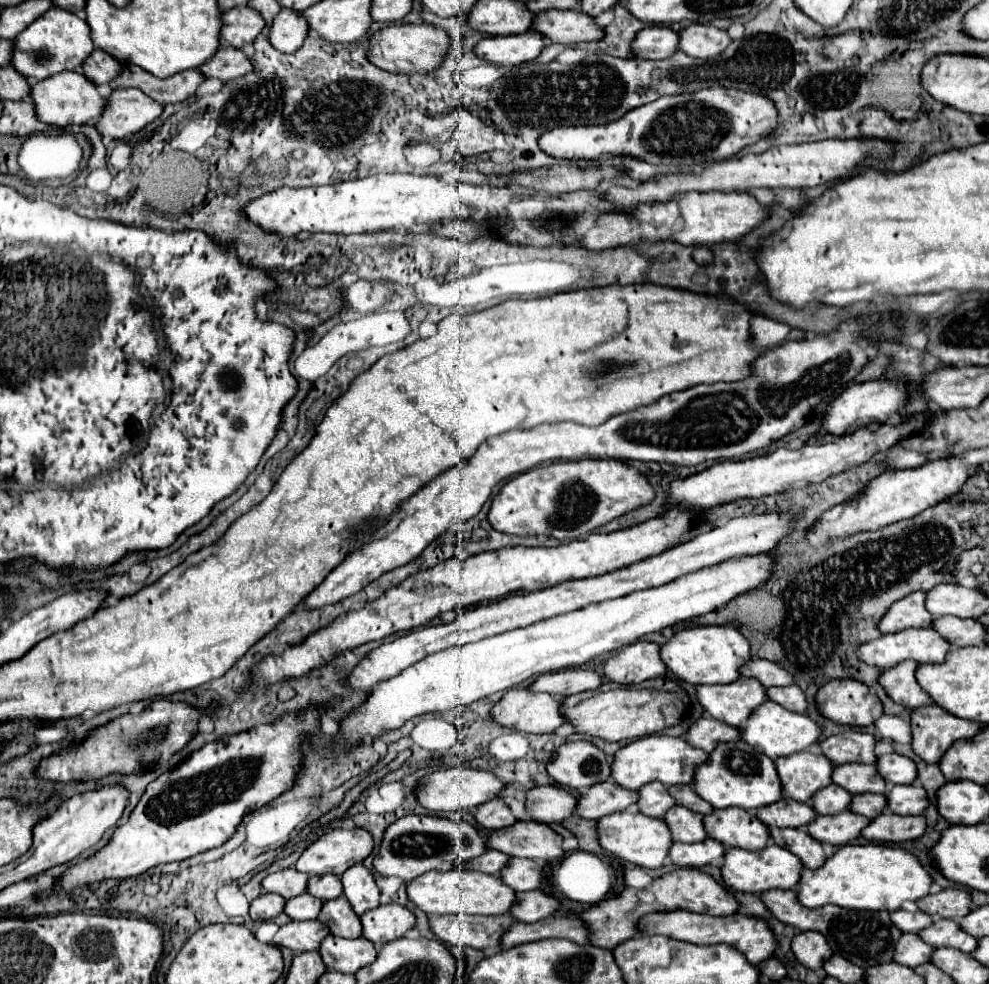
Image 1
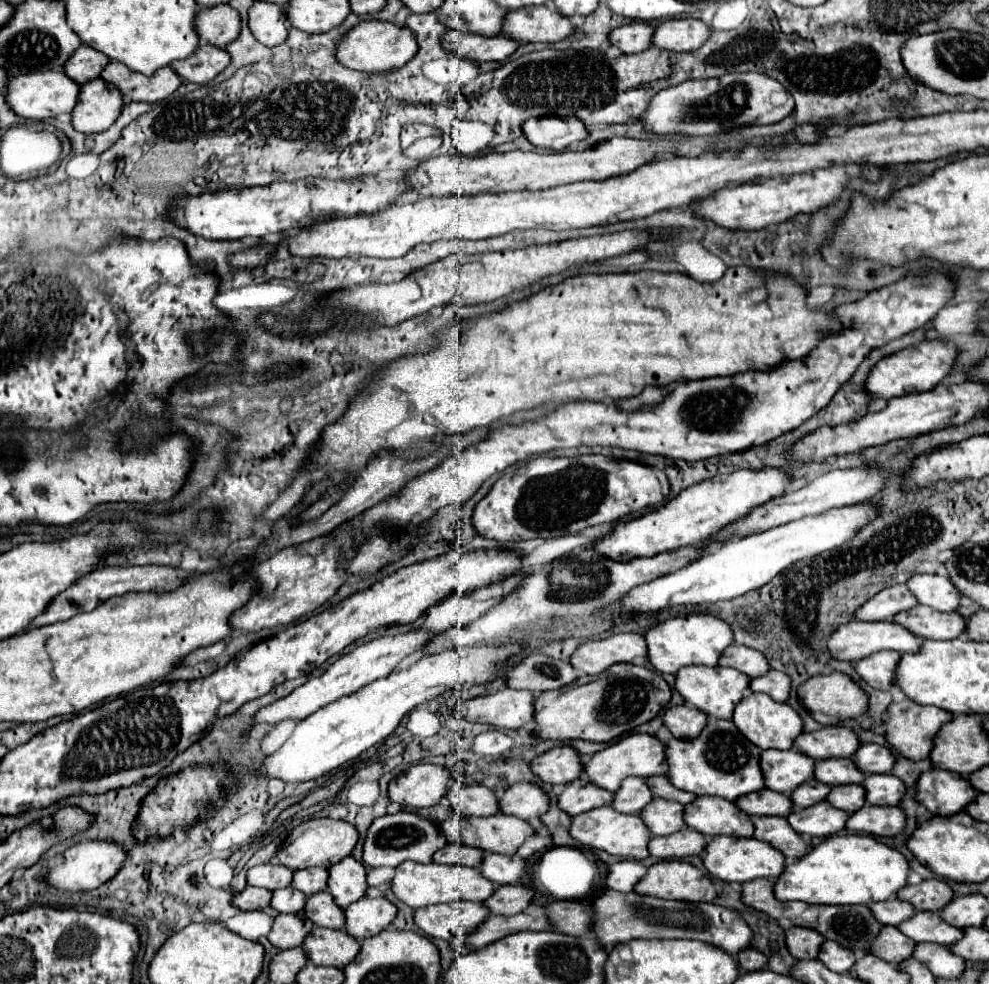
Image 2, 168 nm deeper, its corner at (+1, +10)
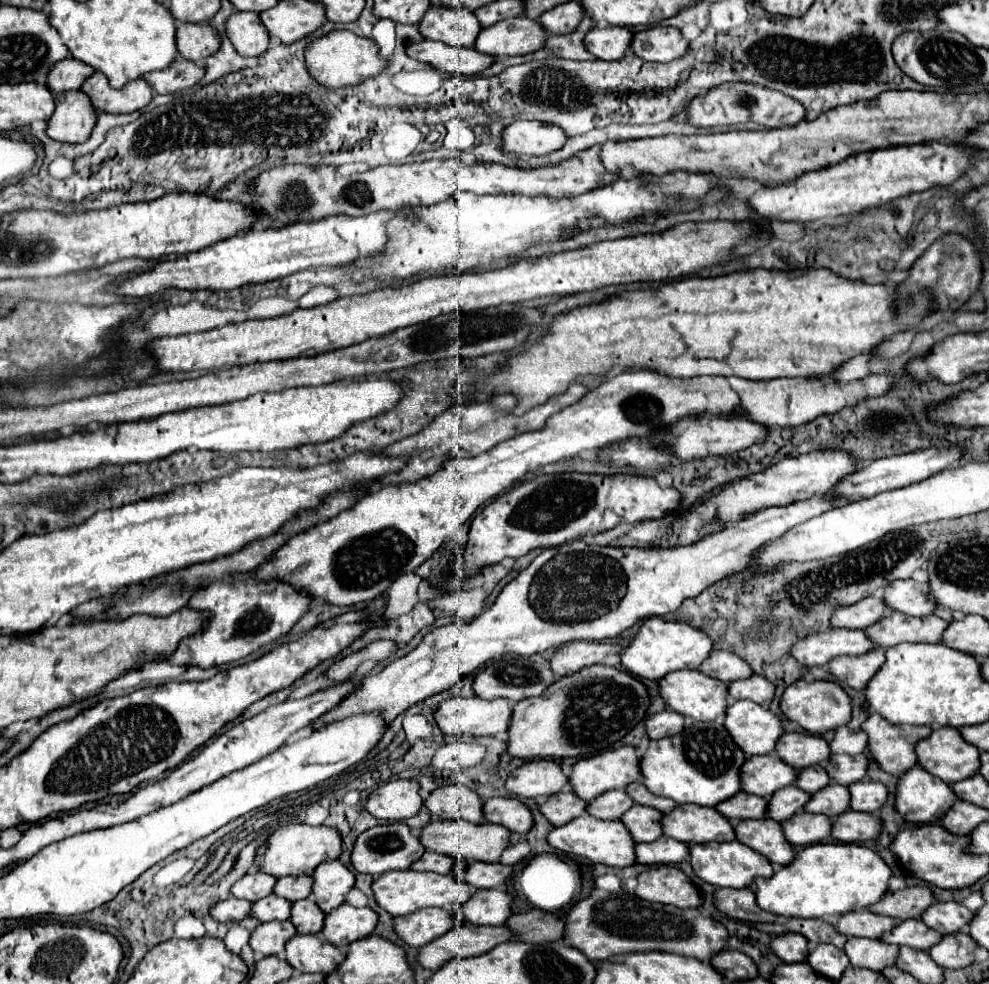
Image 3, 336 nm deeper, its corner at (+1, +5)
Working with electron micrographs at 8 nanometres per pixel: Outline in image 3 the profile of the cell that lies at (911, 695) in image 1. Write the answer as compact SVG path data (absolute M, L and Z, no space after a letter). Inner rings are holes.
M873 648L871 652L865 652L861 656L837 656L827 664L827 668L837 682L845 682L855 690L863 690L871 680L873 672L877 672L883 662L885 650Z

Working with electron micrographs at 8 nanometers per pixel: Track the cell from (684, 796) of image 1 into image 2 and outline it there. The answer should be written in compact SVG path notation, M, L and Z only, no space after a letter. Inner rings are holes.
M661 775L661 777L649 777L647 785L651 787L651 791L653 791L655 797L673 799L673 801L679 801L681 805L693 803L693 799L695 799L695 795L689 795L689 791L681 791L681 789L673 787L673 783L669 783L669 777L665 777L665 775Z

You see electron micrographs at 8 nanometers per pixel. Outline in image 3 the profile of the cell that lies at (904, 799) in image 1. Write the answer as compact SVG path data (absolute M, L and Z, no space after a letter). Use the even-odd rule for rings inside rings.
M865 780L865 782L855 782L849 786L849 808L855 812L877 812L883 802L887 800L887 788L881 782ZM867 808L877 808L877 810L867 810Z

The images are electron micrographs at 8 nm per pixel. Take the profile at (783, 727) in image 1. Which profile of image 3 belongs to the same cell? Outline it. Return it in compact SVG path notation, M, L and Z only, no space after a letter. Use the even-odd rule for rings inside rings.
M737 700L725 712L725 728L745 756L773 754L775 742L783 734L781 720L761 704Z

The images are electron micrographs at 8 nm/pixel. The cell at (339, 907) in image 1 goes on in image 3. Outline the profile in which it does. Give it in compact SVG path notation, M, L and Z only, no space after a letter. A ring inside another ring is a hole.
M309 898L299 900L291 906L291 918L289 920L293 922L293 926L297 928L299 934L317 934L317 932L321 932L323 918L325 918L325 914Z

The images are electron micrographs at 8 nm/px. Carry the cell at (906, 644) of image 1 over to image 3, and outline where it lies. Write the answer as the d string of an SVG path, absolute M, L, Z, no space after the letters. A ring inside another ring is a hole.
M829 628L829 632L817 632L813 636L805 636L793 644L789 654L799 660L803 666L823 666L835 656L859 656L861 652L869 652L873 648L871 640L863 630L847 630L847 628Z

